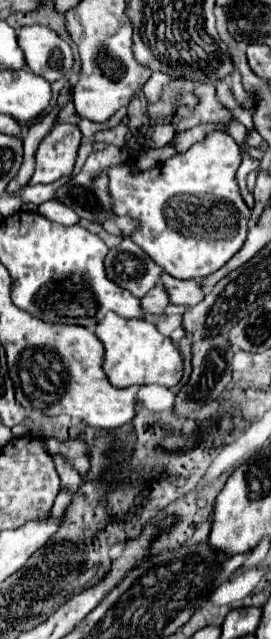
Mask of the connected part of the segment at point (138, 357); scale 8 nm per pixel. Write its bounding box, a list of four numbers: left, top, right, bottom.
[96,313,184,387]

